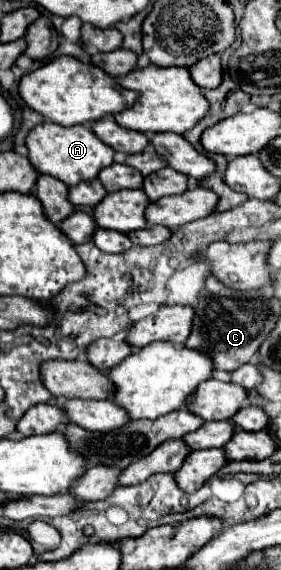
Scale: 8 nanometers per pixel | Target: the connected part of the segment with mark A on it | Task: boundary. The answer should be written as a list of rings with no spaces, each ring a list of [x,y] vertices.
[[[42,122],[28,134],[26,146],[28,146],[28,158],[32,166],[38,168],[40,174],[60,178],[68,186],[74,186],[84,180],[94,180],[98,178],[102,168],[114,164],[114,150],[86,126],[62,128],[54,122]]]

